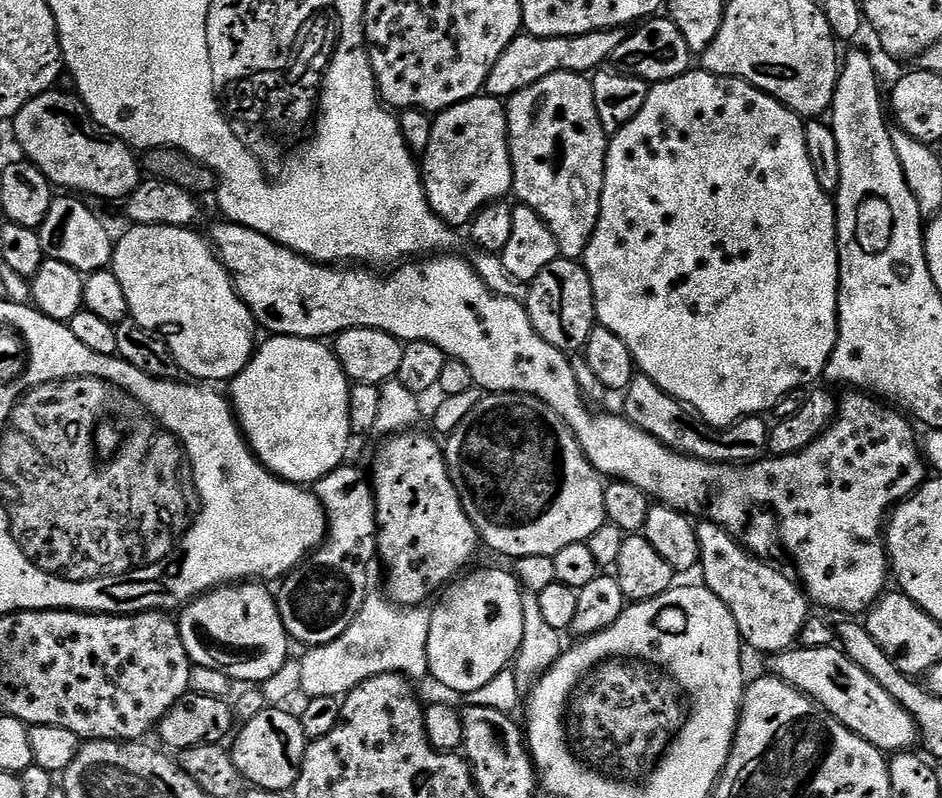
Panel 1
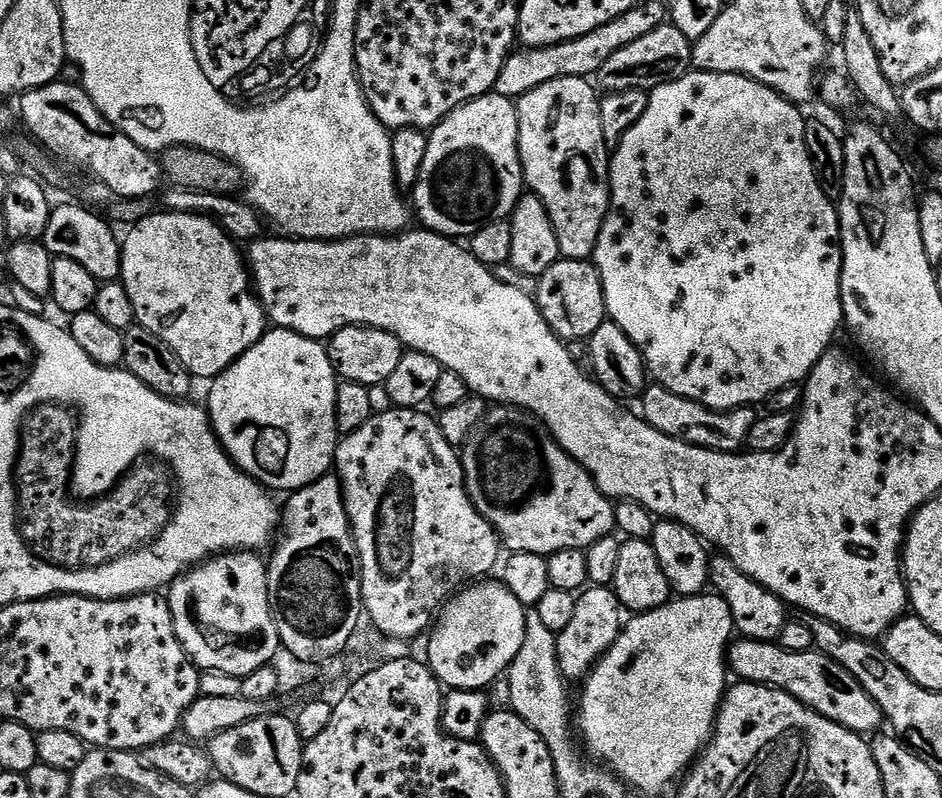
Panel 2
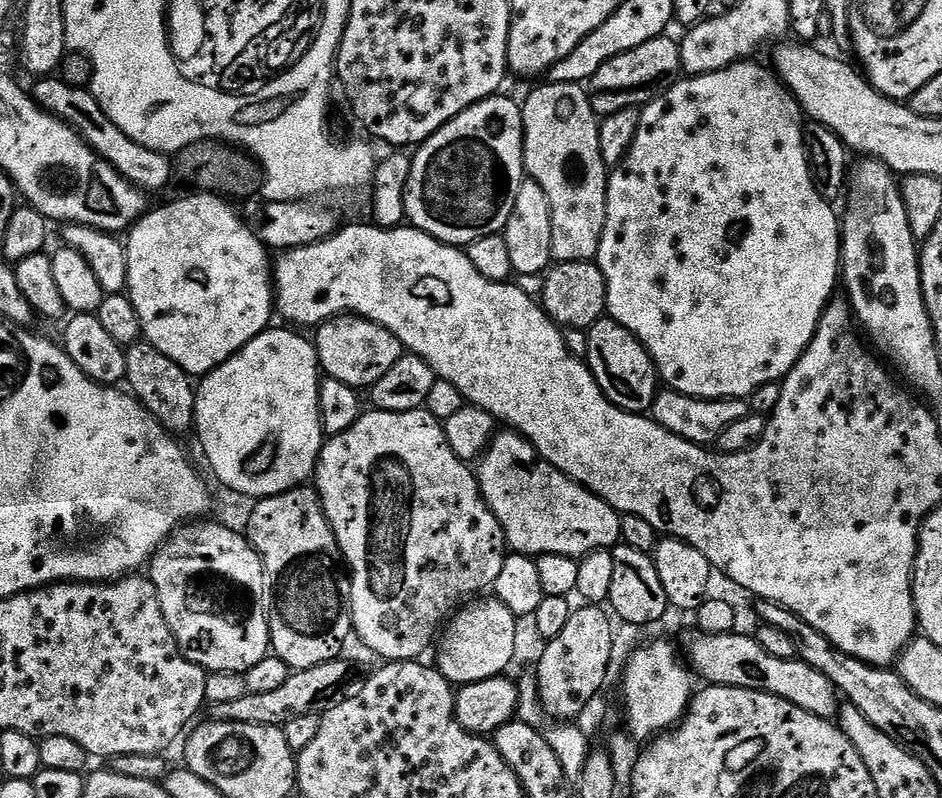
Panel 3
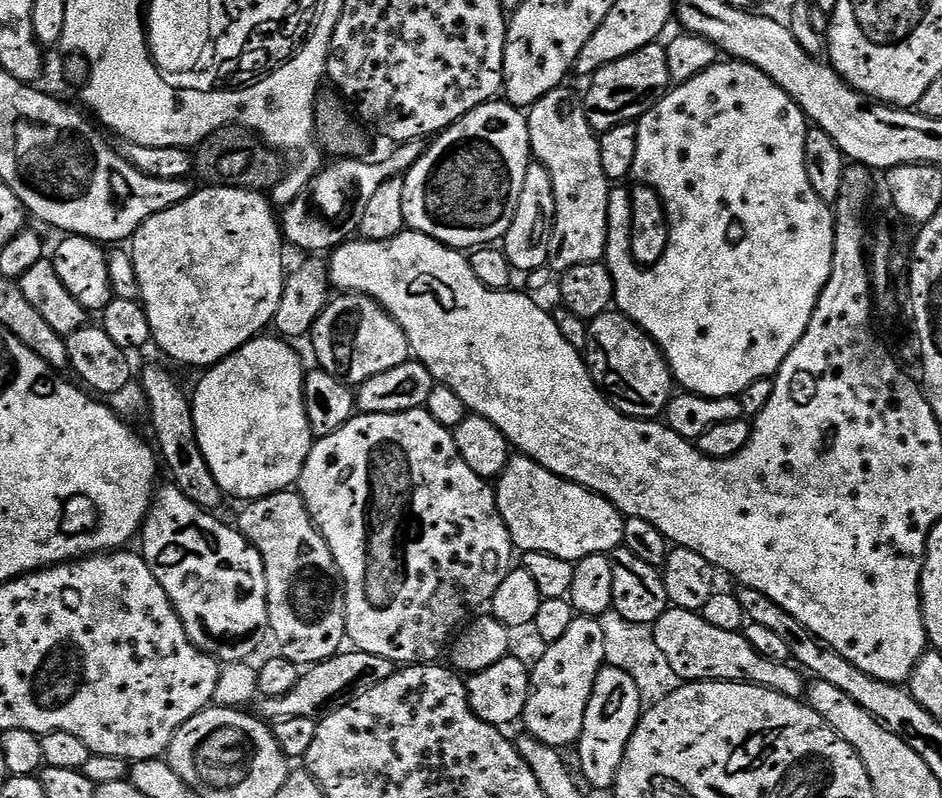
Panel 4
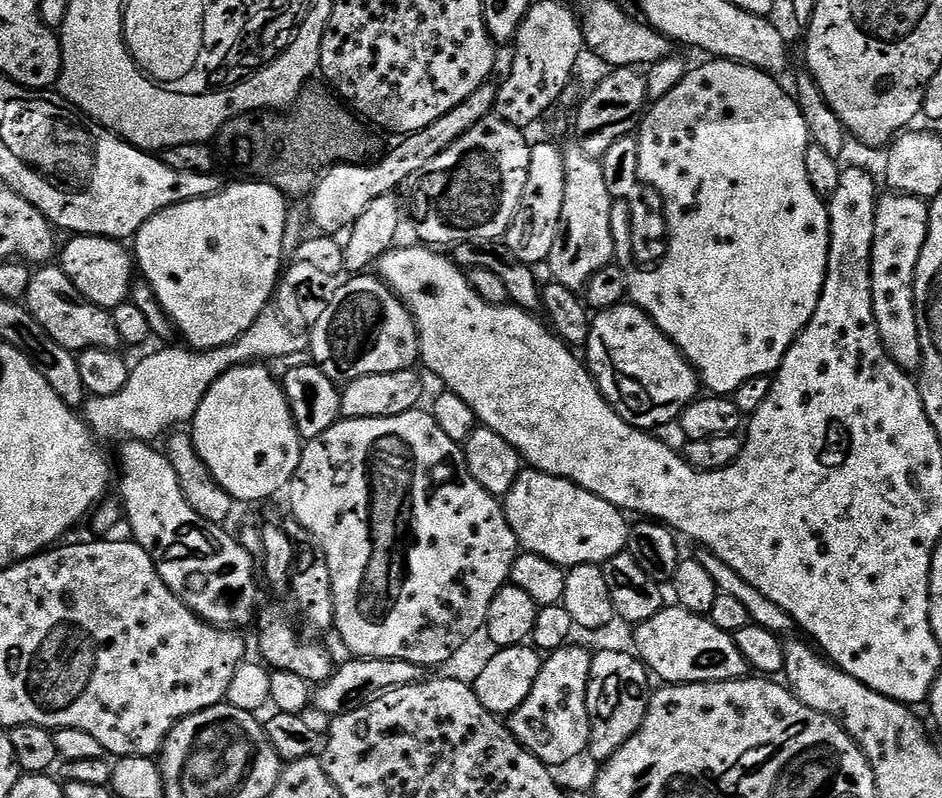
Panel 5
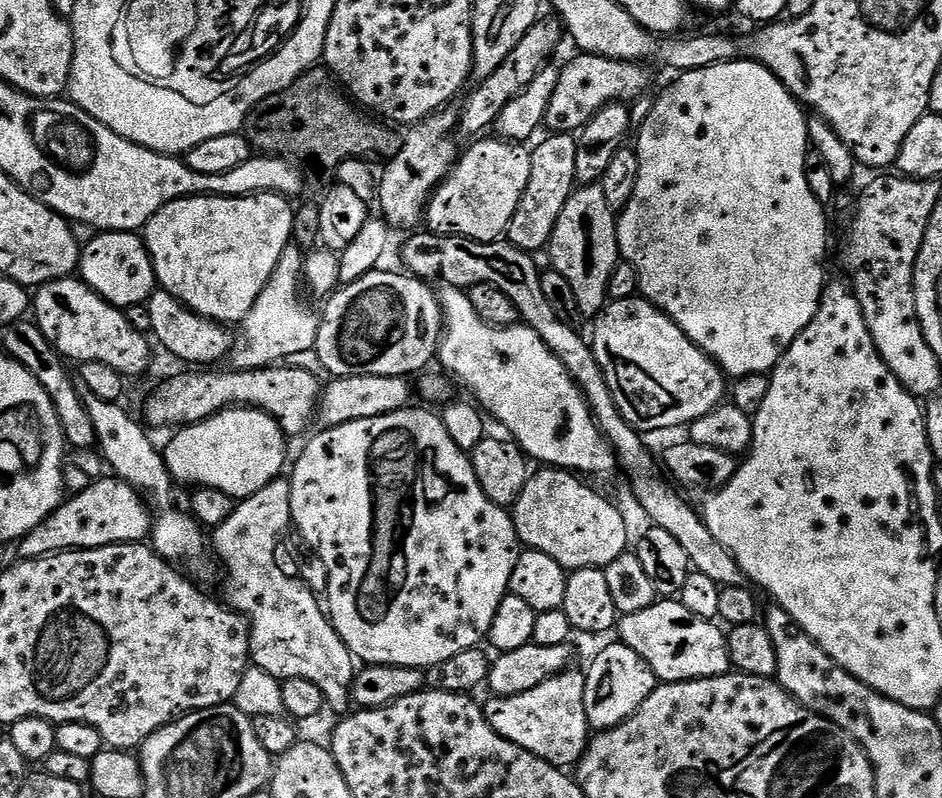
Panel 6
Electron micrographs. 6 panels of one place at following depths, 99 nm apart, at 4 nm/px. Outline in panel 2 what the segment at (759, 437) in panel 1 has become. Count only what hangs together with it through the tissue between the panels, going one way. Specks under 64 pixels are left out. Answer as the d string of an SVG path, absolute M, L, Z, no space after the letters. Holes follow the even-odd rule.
M655 382L645 387L642 403L642 419L654 426L654 430L672 436L675 440L684 440L687 444L696 444L699 448L709 448L715 452L740 452L748 443L750 426L754 426L758 415L757 409L752 406L716 412L690 398L674 394Z

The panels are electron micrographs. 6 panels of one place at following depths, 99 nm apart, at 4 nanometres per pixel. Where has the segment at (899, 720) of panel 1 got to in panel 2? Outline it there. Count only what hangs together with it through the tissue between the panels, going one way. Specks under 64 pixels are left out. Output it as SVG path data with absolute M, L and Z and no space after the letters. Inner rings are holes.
M736 638L731 641L726 664L741 681L749 684L768 684L772 688L781 688L786 694L798 698L807 708L813 708L828 720L838 722L851 732L872 734L886 717L880 708L866 694L866 690L838 662L834 662L819 650L811 652L791 652L771 640L745 640Z

